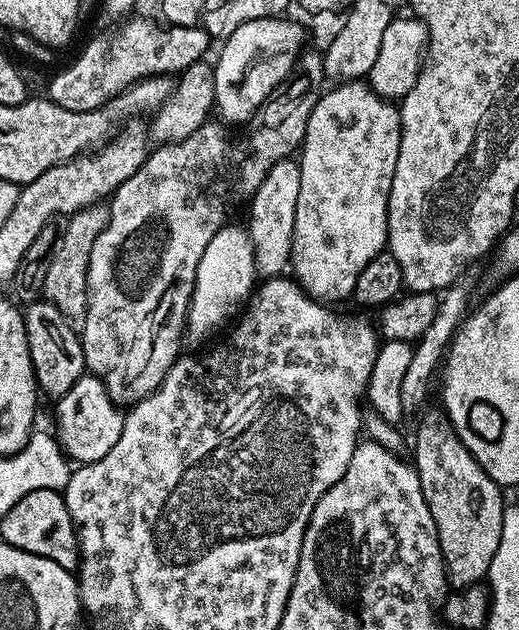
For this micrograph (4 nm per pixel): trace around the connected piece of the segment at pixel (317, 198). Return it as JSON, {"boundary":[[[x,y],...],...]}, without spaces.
{"boundary":[[[348,80],[333,85],[334,89],[323,91],[319,96],[312,114],[308,118],[308,126],[304,130],[302,147],[300,149],[300,198],[296,204],[296,226],[292,230],[292,254],[290,255],[289,271],[293,279],[297,280],[307,296],[319,302],[330,300],[349,301],[354,294],[356,278],[360,278],[360,270],[376,258],[388,244],[386,231],[388,230],[388,198],[392,190],[392,174],[396,174],[396,158],[400,158],[400,134],[402,133],[402,113],[397,103],[384,100],[370,89],[369,83],[362,80]]]}

